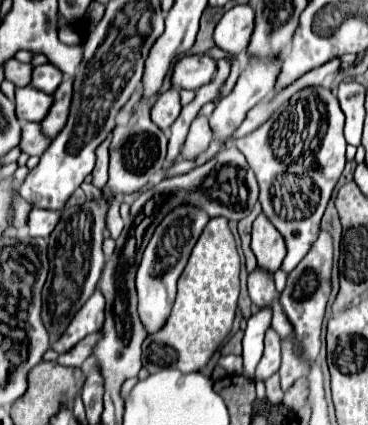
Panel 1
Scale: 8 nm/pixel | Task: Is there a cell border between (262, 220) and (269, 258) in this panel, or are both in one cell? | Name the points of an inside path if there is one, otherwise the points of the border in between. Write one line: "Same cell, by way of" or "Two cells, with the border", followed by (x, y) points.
Same cell, by way of (262, 235)

